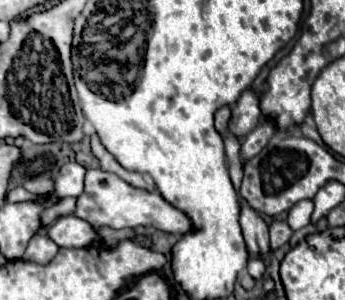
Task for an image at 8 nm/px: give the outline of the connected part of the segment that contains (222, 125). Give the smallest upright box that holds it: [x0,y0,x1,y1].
[214,106,230,134]

